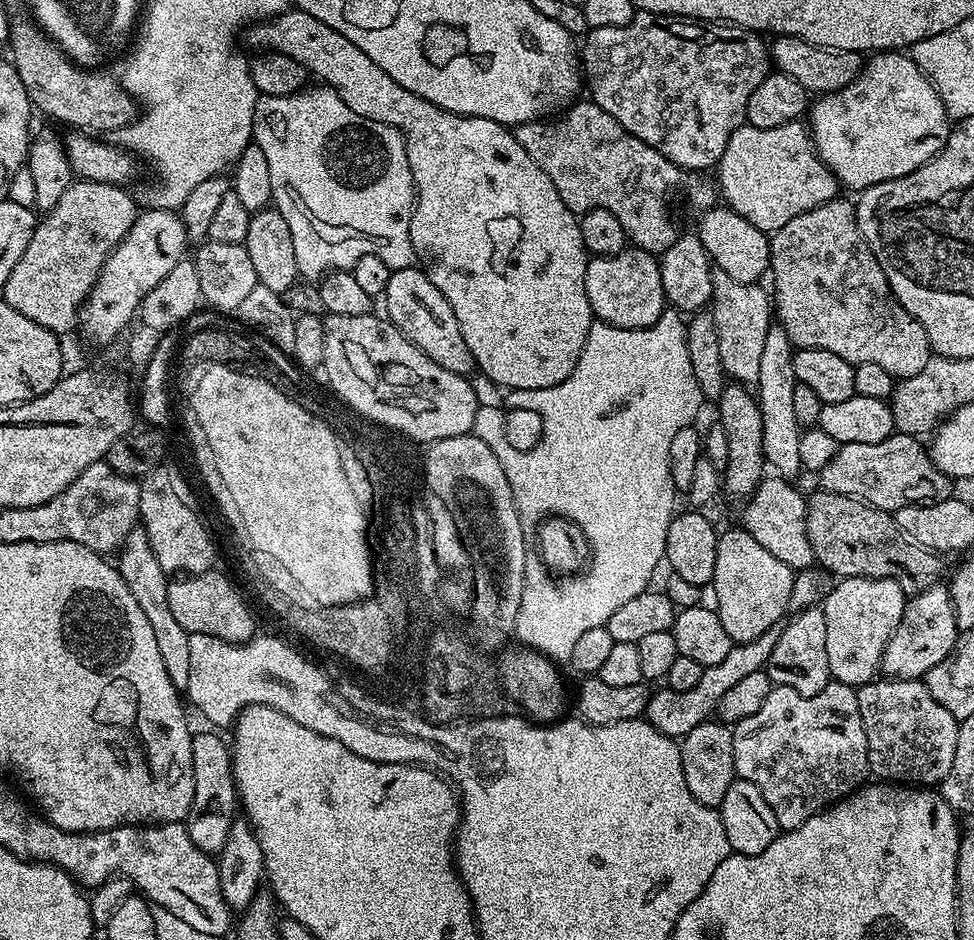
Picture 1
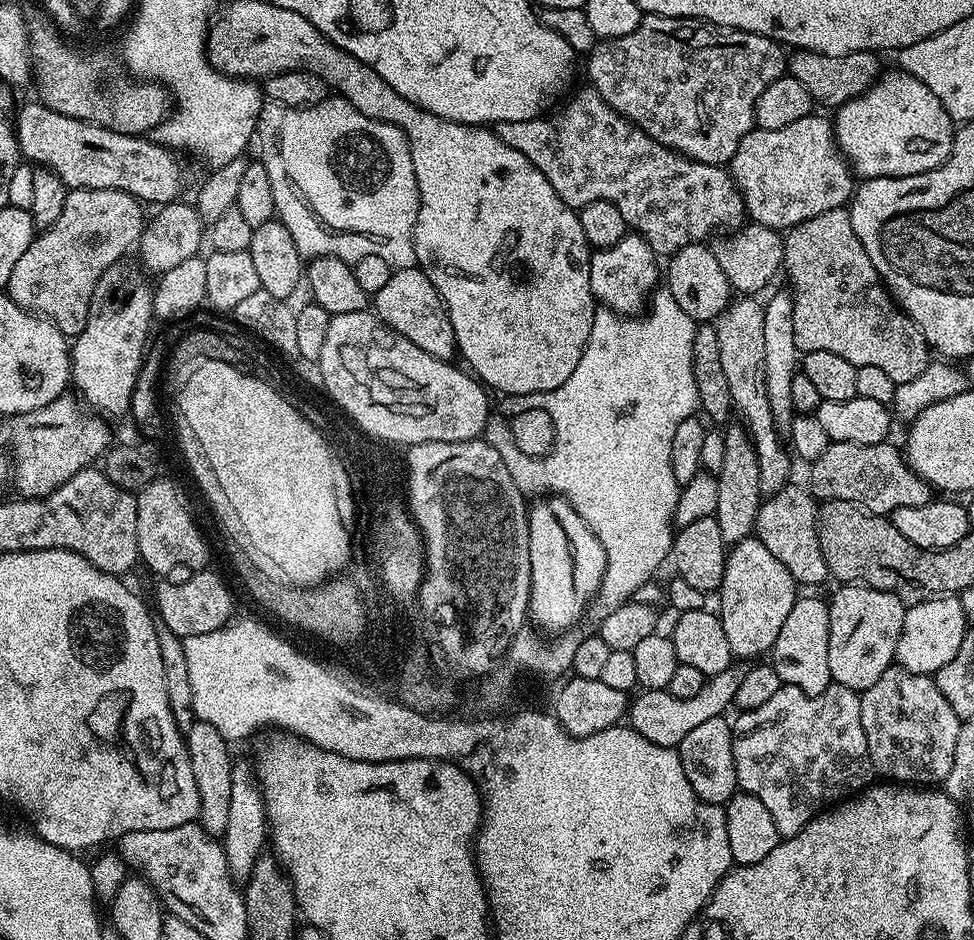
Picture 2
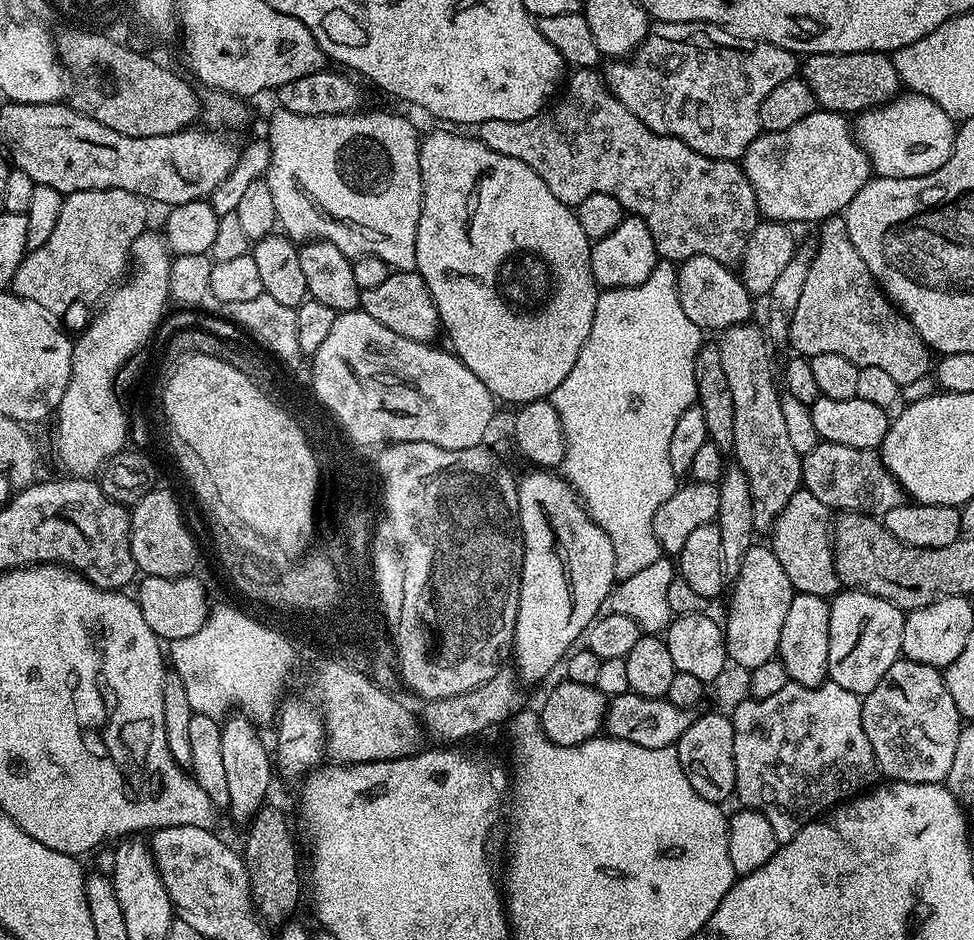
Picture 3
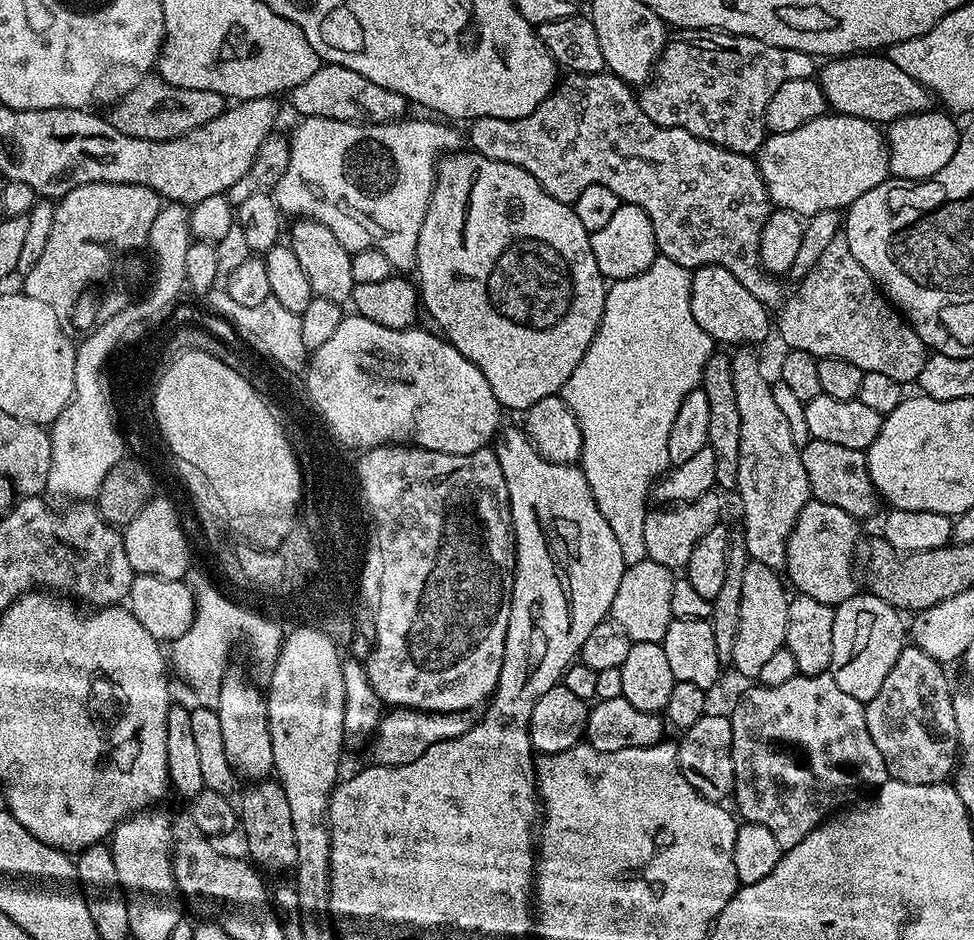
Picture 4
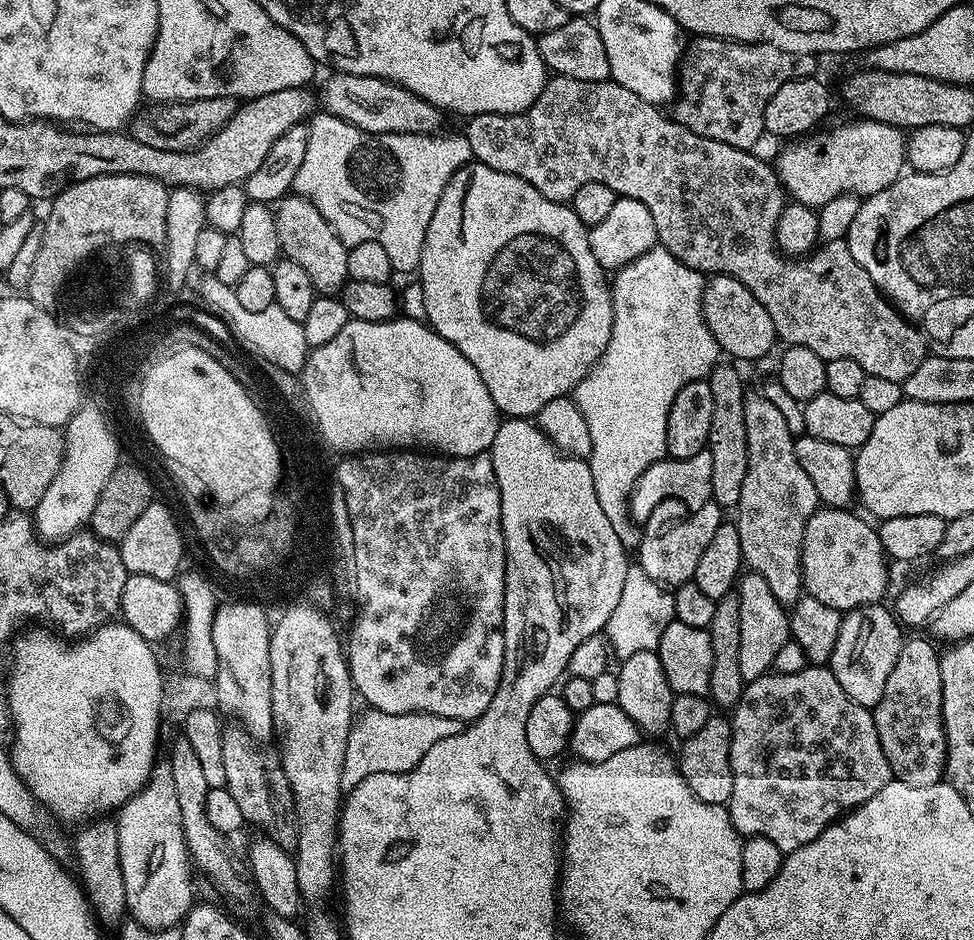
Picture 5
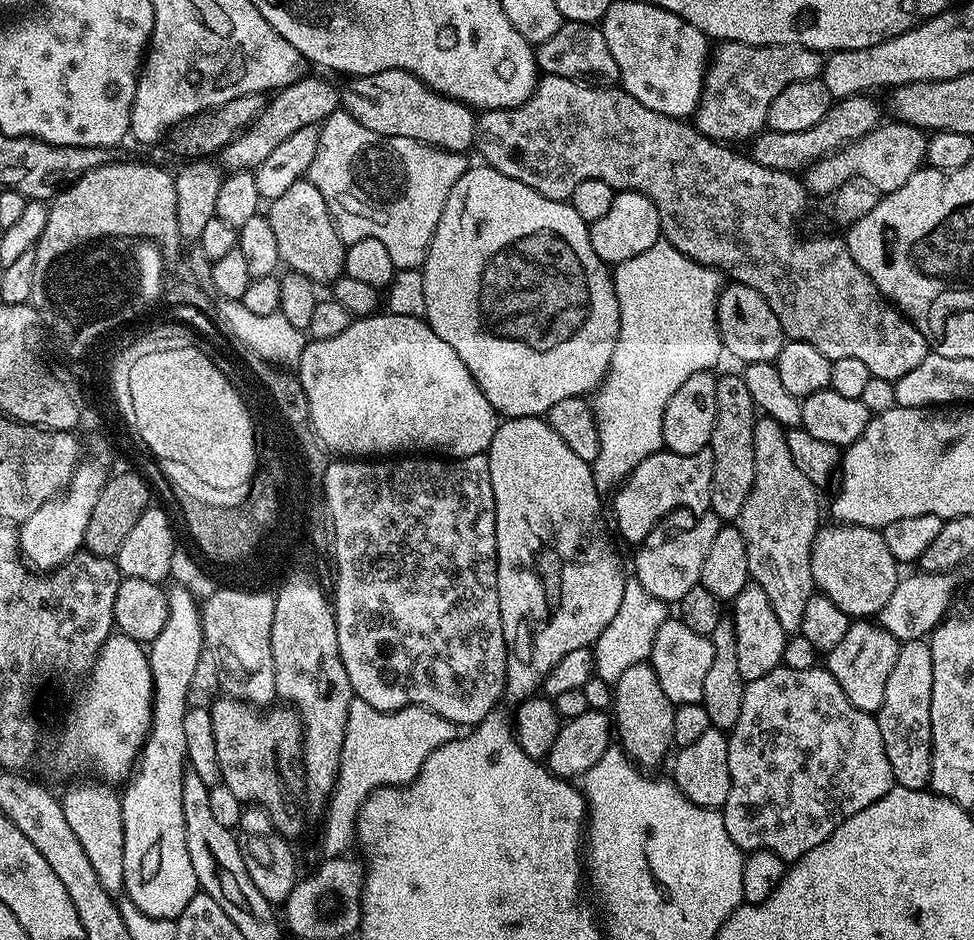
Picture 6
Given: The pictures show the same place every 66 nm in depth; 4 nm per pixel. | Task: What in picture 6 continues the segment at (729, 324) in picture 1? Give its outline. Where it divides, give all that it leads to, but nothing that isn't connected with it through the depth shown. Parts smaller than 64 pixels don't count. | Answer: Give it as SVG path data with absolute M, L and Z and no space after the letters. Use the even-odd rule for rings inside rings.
M761 415L754 426L754 486L750 490L750 498L746 498L746 506L742 508L742 514L738 521L738 527L742 538L746 542L746 562L748 563L749 577L757 584L762 586L762 590L766 590L766 598L770 598L770 606L774 606L774 614L778 618L778 622L782 622L782 630L786 634L799 633L802 626L802 618L806 614L806 602L810 602L810 598L814 594L816 583L814 582L814 574L810 568L810 558L812 557L812 547L814 546L814 538L822 527L820 521L820 500L816 497L818 492L817 485L810 482L810 478L806 478L806 474L802 474L802 470L798 470L798 466L794 466L794 458L790 455L790 449L786 447L785 429L778 422L774 422L774 418Z

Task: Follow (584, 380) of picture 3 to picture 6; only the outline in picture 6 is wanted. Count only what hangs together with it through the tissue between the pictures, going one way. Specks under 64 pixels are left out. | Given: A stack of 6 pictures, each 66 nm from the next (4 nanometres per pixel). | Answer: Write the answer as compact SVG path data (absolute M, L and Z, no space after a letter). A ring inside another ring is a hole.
M662 238L654 242L650 250L642 250L642 254L615 265L612 284L616 288L620 315L618 342L610 358L608 375L591 401L600 439L600 453L591 466L596 476L596 488L602 494L611 493L642 461L664 448L662 418L666 402L674 398L678 386L682 386L690 374L712 372L720 356L725 355L724 343L720 341L716 325L716 303L722 287L722 276L717 269L686 258L686 254Z

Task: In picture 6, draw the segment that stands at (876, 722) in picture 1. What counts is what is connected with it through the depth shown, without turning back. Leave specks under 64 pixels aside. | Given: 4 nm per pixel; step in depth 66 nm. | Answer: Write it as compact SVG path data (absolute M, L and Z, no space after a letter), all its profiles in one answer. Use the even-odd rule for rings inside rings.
M906 640L898 650L898 662L894 662L894 670L890 670L890 678L886 678L886 690L882 693L882 706L875 712L878 730L882 730L882 746L886 746L886 758L890 758L892 779L901 788L924 790L929 787L928 779L932 769L932 730L930 728L930 692L934 690L934 658L930 658L930 650L924 640Z

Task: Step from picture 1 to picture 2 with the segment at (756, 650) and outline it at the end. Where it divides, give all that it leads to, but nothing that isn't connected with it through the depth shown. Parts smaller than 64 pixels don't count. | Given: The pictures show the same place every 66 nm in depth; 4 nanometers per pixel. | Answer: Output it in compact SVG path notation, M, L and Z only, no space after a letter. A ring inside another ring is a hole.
M731 666L722 670L722 674L714 674L705 679L702 690L698 691L692 698L676 698L674 694L665 689L654 689L652 691L641 691L640 696L633 697L627 709L629 727L642 734L650 742L658 746L676 748L695 730L701 722L707 722L710 718L718 718L727 713L727 708L733 707L738 686L742 686L742 678L745 669L743 667Z

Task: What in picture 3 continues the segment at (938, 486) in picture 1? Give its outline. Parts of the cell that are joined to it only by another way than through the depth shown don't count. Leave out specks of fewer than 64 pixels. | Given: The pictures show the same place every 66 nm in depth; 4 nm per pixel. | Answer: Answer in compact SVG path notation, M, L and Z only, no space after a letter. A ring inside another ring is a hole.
M825 440L814 446L801 459L800 479L803 491L814 494L830 510L863 512L883 518L894 506L905 503L906 493L900 483L886 470L879 451L870 448L842 446Z

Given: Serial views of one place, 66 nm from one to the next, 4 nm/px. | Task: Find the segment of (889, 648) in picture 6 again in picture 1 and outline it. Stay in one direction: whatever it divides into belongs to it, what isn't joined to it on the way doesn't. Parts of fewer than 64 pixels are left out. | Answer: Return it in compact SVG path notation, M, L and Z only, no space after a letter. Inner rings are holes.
M846 576L833 583L822 607L826 614L826 658L835 683L859 686L877 679L886 646L902 622L905 603L905 590L896 580Z

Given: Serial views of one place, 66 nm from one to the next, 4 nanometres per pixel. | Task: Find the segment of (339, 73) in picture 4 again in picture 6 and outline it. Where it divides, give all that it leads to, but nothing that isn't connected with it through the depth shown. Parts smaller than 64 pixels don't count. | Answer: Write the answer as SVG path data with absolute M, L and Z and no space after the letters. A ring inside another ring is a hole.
M386 70L369 76L358 76L347 81L340 93L343 111L349 112L366 130L374 130L383 136L394 138L414 138L432 148L444 148L448 152L467 153L473 147L476 138L477 113L461 100L452 100L449 96L438 94L425 86L417 76L406 70Z

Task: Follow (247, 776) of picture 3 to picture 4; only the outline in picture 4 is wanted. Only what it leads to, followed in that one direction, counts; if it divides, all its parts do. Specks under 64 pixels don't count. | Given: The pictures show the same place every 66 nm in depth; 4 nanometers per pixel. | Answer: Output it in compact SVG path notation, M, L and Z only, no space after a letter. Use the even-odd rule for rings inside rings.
M225 675L220 693L214 705L218 722L222 725L222 742L226 742L226 758L236 771L237 777L249 776L255 782L273 775L274 750L270 746L270 722L268 701L244 676Z

